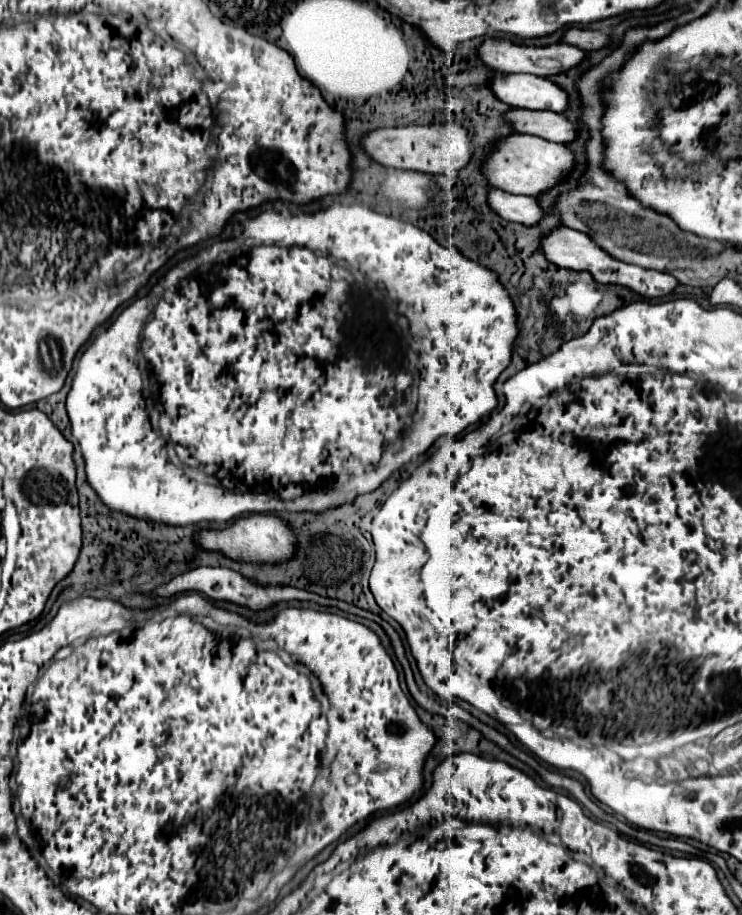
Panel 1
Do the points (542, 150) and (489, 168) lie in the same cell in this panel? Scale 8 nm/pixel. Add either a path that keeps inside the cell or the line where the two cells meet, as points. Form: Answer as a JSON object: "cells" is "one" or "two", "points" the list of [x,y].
{"cells":"one","points":[[504,166]]}

